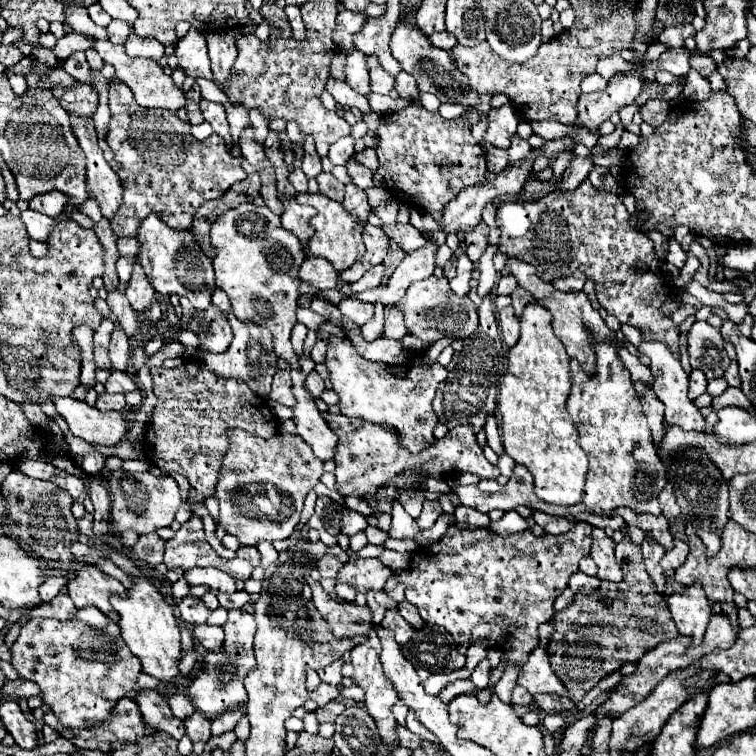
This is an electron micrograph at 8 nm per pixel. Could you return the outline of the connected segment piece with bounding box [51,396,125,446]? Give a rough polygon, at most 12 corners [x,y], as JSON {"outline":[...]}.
{"outline":[[53,396],[71,434],[113,446],[125,434],[119,412],[85,400]]}

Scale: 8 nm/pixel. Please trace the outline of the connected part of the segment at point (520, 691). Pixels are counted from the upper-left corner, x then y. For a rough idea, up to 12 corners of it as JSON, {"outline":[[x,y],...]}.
{"outline":[[515,686],[513,704],[533,704],[533,696]]}

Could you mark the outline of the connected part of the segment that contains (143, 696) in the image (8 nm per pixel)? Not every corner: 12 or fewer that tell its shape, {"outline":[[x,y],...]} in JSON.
{"outline":[[139,690],[135,702],[147,726],[183,738],[185,728],[157,690]]}

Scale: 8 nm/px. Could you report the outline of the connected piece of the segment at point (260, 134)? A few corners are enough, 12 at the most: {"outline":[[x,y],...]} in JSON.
{"outline":[[251,110],[255,140],[265,142],[269,134],[269,118],[259,110]]}

